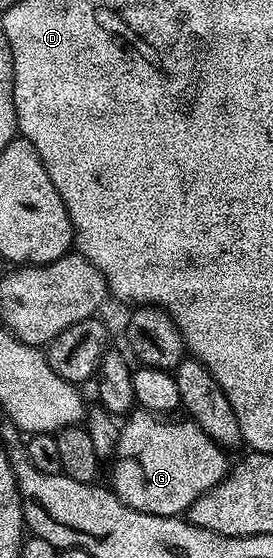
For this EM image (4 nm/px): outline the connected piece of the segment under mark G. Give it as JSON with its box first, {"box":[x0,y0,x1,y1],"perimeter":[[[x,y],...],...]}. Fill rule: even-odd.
{"box":[109,411,228,517],"perimeter":[[[135,411],[120,424],[109,489],[130,509],[162,517],[186,514],[198,497],[226,475],[228,454],[194,421],[182,420],[171,422],[154,413]]]}

